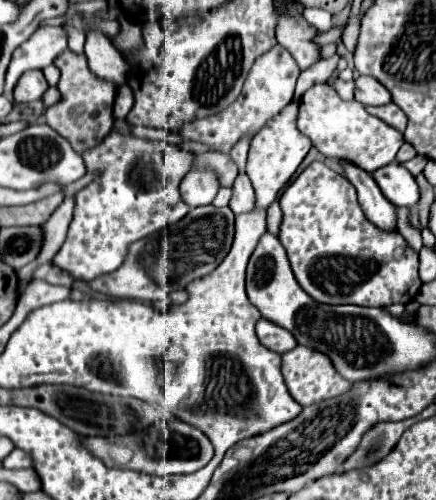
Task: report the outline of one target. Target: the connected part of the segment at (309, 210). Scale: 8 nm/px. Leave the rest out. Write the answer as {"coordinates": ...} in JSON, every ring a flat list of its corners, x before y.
{"coordinates":[[323,162,309,164,279,198,283,210,283,222,279,240,287,250,293,274,299,286,321,304,357,304,357,306,389,306,411,302,419,288,419,254,407,246,407,240,399,232,385,232,367,220,363,214,353,184,327,168]]}

